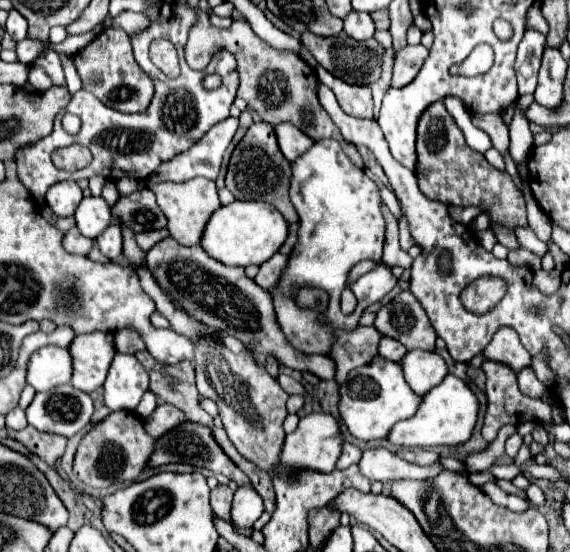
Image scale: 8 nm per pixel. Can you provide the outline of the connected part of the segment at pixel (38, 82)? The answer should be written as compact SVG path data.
M32 66L29 70L28 82L30 82L38 92L45 92L52 86L52 80L42 72L42 68L35 66Z

